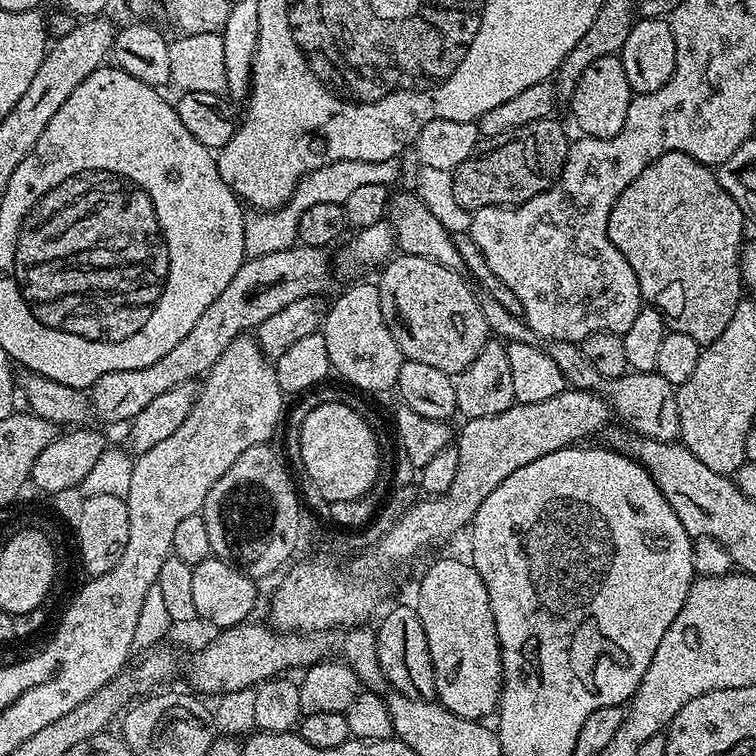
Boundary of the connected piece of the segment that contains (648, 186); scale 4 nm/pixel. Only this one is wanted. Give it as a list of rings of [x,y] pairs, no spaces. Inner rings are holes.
[[[667,152],[650,162],[650,166],[622,190],[618,202],[614,202],[614,210],[610,210],[608,237],[618,246],[626,262],[630,262],[638,278],[641,301],[657,308],[671,331],[690,334],[694,342],[703,346],[714,342],[714,338],[726,330],[730,318],[734,318],[734,310],[740,305],[740,239],[744,236],[744,223],[746,217],[741,201],[722,190],[719,175],[709,165],[681,152]]]

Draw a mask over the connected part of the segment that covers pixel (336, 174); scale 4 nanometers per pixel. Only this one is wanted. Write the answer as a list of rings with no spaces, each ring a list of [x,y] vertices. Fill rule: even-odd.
[[[399,159],[382,162],[362,162],[361,160],[343,160],[330,166],[322,166],[310,174],[301,176],[292,197],[281,208],[271,210],[252,210],[244,218],[244,255],[251,258],[264,254],[274,254],[280,250],[293,247],[298,240],[298,222],[302,222],[302,214],[310,210],[310,206],[318,206],[321,202],[343,204],[346,198],[358,186],[374,186],[375,184],[395,185],[400,176]]]

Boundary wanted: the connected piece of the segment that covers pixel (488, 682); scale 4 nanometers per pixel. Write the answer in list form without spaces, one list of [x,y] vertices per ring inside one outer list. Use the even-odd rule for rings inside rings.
[[[467,559],[434,561],[420,580],[414,607],[420,615],[426,642],[429,643],[430,658],[433,659],[435,699],[446,710],[458,714],[458,718],[483,721],[488,718],[484,716],[491,712],[493,715],[500,703],[500,691],[504,685],[502,654],[494,626],[494,614],[490,610],[490,594],[486,594],[486,586],[476,569]]]

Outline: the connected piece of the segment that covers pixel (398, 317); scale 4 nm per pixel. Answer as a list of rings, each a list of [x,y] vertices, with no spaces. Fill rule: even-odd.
[[[396,254],[383,265],[380,274],[382,318],[386,318],[405,360],[434,366],[455,378],[490,343],[480,300],[472,293],[473,285],[457,269],[438,266],[430,258]]]

